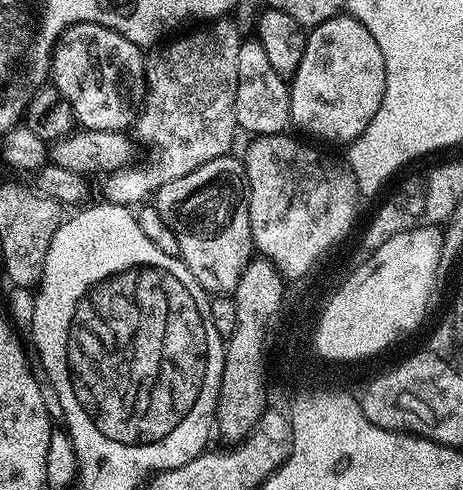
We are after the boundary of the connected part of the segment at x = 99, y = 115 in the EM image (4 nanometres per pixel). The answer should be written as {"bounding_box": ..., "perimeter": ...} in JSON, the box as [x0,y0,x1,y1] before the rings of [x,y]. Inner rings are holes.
{"bounding_box":[50,23,146,131],"perimeter":[[[75,23],[65,27],[51,49],[50,83],[72,107],[75,122],[90,131],[119,131],[133,120],[132,94],[144,77],[146,59],[141,48],[135,47],[122,33],[97,23]]]}

